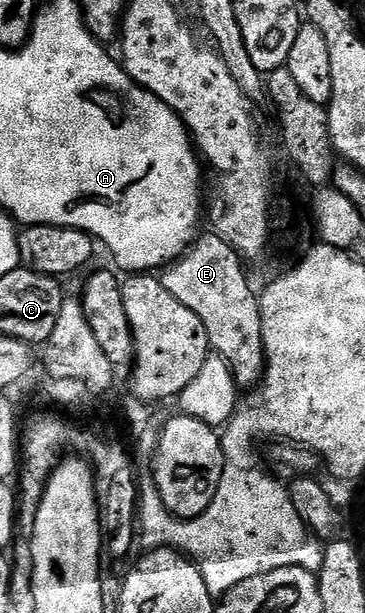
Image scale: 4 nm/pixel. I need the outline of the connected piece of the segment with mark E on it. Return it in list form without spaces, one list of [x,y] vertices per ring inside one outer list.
[[[203,233],[195,238],[193,246],[181,258],[177,258],[161,271],[160,280],[164,288],[168,288],[168,292],[172,292],[176,300],[180,300],[180,304],[184,304],[184,308],[189,308],[191,312],[196,312],[196,316],[200,316],[200,324],[204,324],[204,332],[208,332],[211,351],[226,361],[239,391],[250,392],[261,387],[266,376],[262,304],[256,290],[254,294],[249,280],[246,279],[246,270],[242,267],[244,265],[242,255],[237,254],[218,233],[209,233]]]

